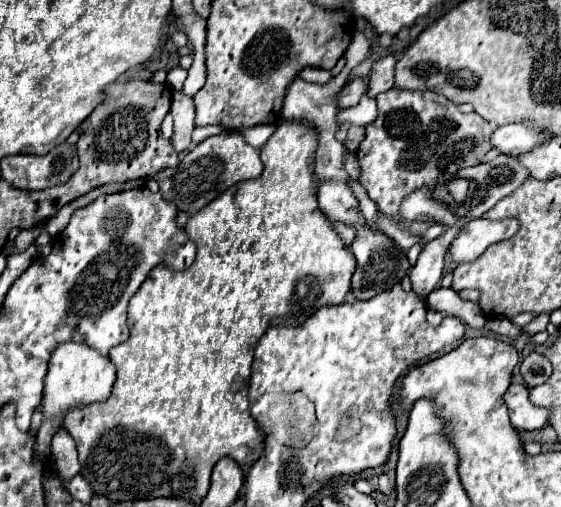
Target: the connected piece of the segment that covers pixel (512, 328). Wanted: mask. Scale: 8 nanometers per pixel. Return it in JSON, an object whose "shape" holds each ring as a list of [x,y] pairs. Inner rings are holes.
{"shape":[[[491,317],[485,325],[485,329],[497,333],[497,335],[503,335],[503,337],[509,337],[509,339],[515,339],[519,333],[521,333],[521,327],[517,327],[515,323],[511,323],[509,319],[505,317]]]}

